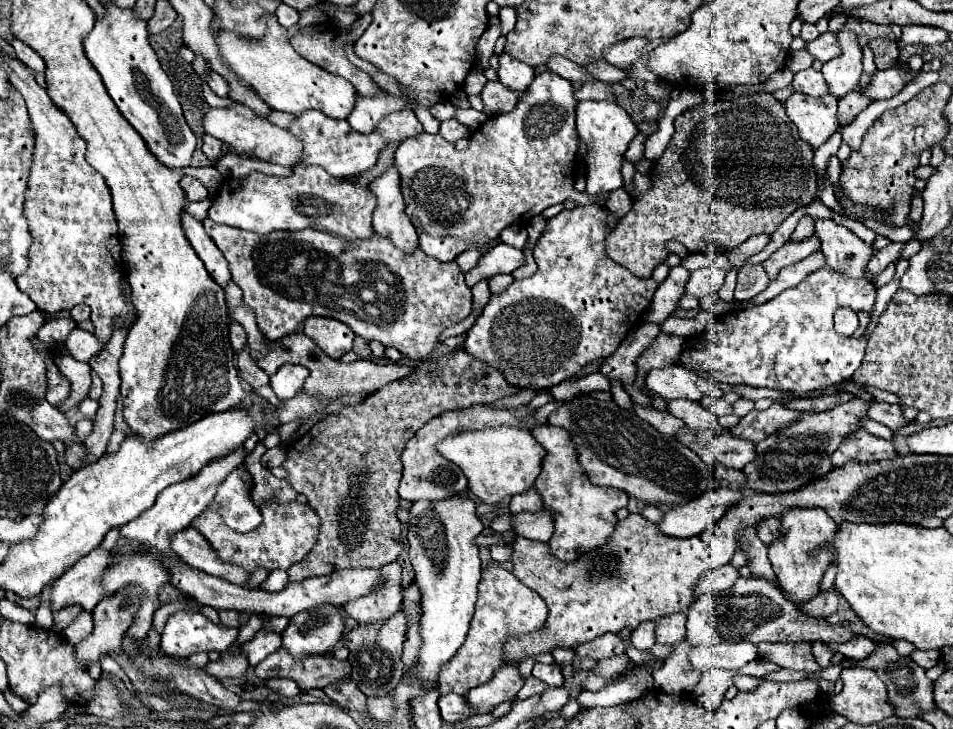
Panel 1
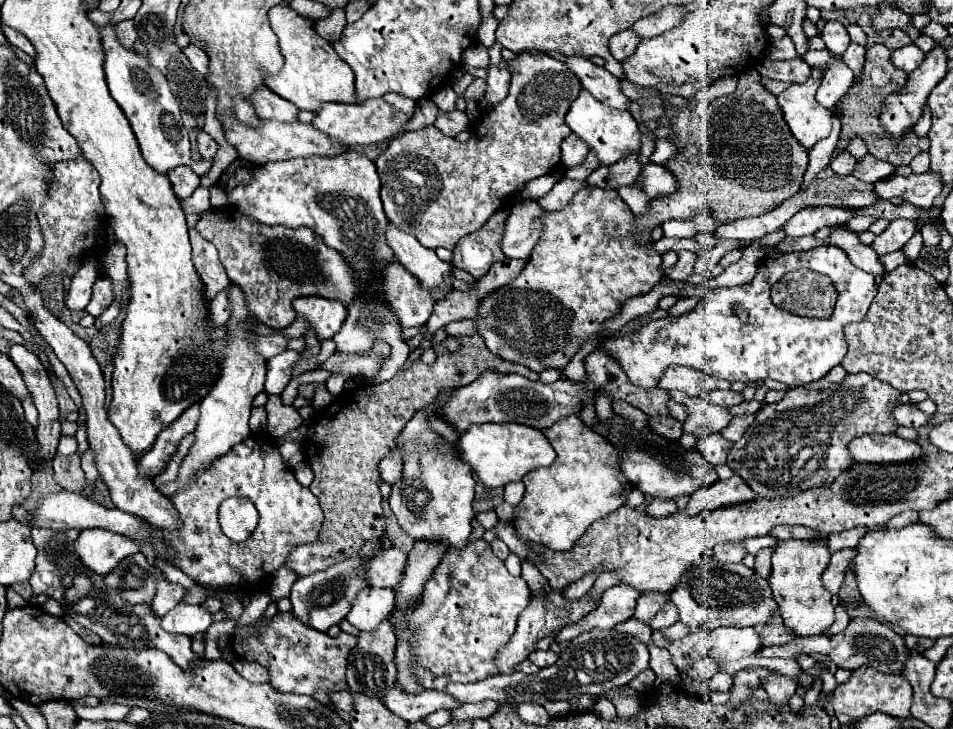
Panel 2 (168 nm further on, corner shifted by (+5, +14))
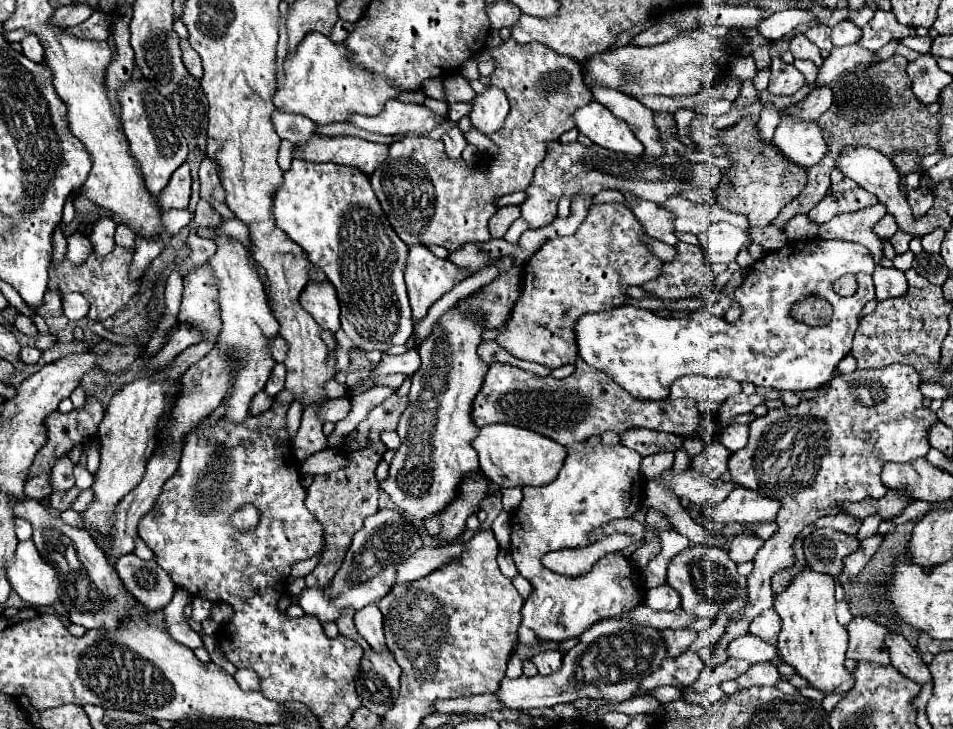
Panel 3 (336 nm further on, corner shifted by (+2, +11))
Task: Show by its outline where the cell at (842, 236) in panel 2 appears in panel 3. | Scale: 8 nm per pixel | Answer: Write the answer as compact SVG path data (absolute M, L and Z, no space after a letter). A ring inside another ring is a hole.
M876 267L874 287L876 287L876 301L902 297L908 291L908 283L906 283L904 273L898 269L884 269L884 267Z

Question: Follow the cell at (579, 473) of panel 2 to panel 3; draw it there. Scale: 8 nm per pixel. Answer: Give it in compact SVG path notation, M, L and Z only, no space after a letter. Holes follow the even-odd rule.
M576 443L568 447L568 457L564 461L564 467L560 469L558 477L552 483L542 487L522 487L524 499L512 515L510 553L520 575L532 583L532 593L522 607L522 625L530 627L538 639L564 641L564 639L580 637L596 621L606 617L620 617L628 613L628 609L634 609L644 603L646 589L642 585L642 579L638 579L640 571L634 565L630 565L630 561L620 553L604 555L592 565L592 569L586 575L578 575L578 577L558 575L542 565L542 555L546 555L548 551L588 547L586 541L590 541L590 533L594 533L598 525L606 525L618 517L632 517L638 511L638 507L642 505L642 487L644 487L640 461L642 457L624 445L606 447L600 443L598 447L590 449L586 443Z

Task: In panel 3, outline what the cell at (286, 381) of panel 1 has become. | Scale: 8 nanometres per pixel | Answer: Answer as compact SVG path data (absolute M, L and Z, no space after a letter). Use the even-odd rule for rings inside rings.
M276 363L274 369L272 369L272 373L270 373L270 379L268 379L264 391L266 391L270 397L278 395L278 393L284 389L284 377L286 377L286 367L284 367L282 363Z

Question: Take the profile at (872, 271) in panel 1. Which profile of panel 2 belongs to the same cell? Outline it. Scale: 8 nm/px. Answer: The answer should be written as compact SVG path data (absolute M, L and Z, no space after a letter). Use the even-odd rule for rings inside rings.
M905 218L893 220L879 236L875 236L875 242L871 246L879 256L901 250L907 244L907 240L915 234L915 230L917 230L915 220L905 220Z

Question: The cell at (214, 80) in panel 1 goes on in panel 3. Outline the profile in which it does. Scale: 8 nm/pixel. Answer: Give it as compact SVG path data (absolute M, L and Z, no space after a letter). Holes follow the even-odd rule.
M180 39L180 49L182 49L182 61L184 61L186 69L190 71L190 75L200 79L202 77L202 61L200 61L198 53L194 53L194 49L190 47L190 43L186 39Z

